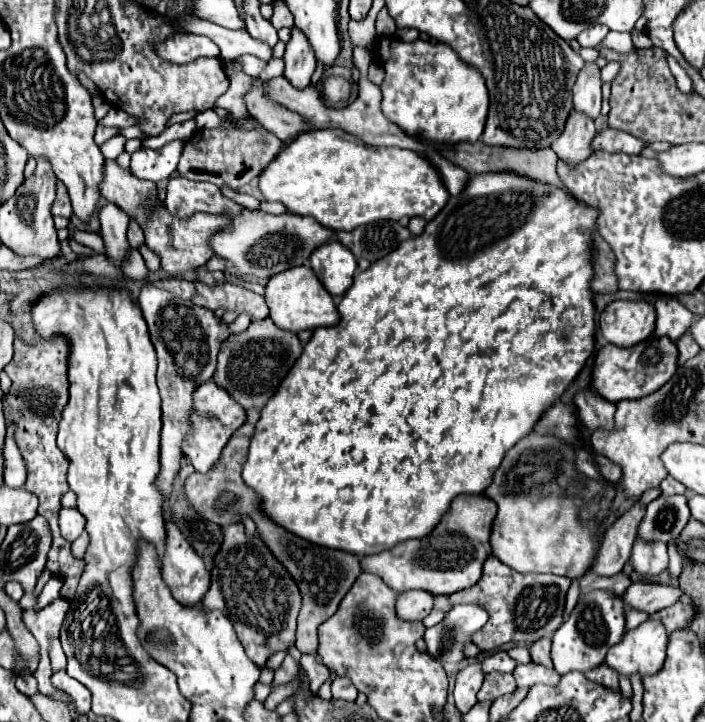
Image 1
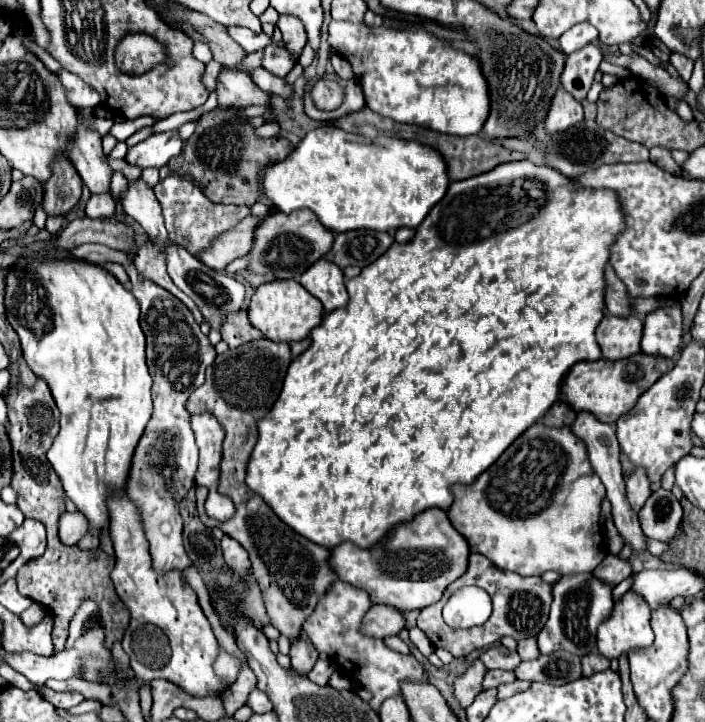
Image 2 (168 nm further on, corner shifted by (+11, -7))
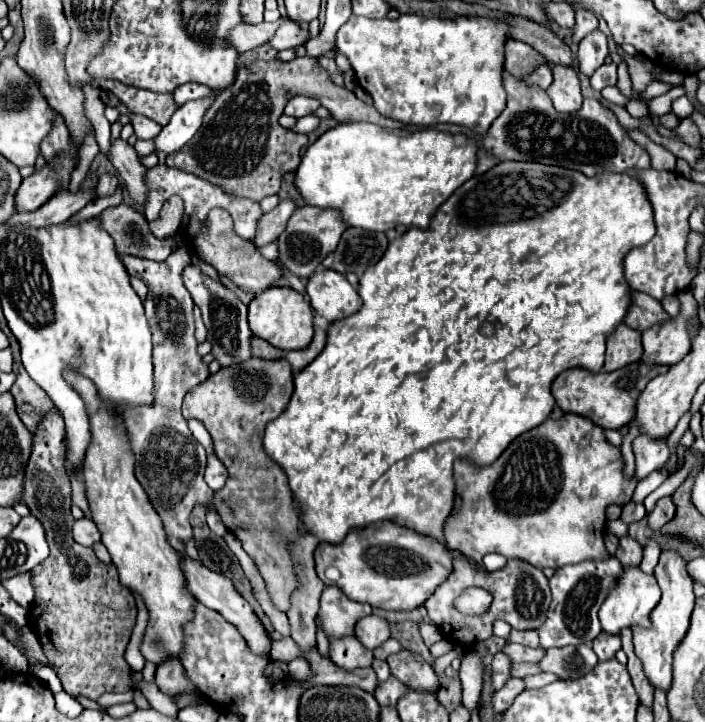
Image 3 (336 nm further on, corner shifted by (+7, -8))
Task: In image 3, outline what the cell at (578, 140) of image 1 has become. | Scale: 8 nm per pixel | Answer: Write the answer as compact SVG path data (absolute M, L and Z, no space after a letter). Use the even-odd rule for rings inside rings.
M552 64L554 82L548 88L548 96L558 112L578 112L582 106L578 74L570 66Z

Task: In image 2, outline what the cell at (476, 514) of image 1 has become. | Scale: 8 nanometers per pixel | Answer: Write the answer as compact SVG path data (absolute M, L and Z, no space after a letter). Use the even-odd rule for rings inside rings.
M434 507L418 513L412 521L396 525L380 545L372 549L360 549L350 541L330 549L332 571L338 579L350 583L356 589L364 589L370 601L396 607L398 611L424 609L436 603L444 589L464 575L468 565L468 541L452 527L446 511Z

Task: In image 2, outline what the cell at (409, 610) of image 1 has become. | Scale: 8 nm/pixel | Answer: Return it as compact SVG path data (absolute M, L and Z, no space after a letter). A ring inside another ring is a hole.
M372 605L364 615L364 621L360 627L364 635L376 637L376 639L398 635L400 629L404 629L404 615L398 609L392 609L388 605Z

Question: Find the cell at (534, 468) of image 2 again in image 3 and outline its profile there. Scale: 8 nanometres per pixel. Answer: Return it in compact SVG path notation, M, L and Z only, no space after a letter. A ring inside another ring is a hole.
M564 414L560 420L548 418L540 426L520 434L490 466L476 468L466 460L454 462L454 484L456 494L462 496L462 508L444 524L446 544L476 562L484 554L496 552L508 560L524 560L538 570L558 570L566 564L610 558L604 546L606 508L608 504L630 502L636 488L636 480L626 480L622 474L620 450L612 450L604 442L604 430L578 414Z

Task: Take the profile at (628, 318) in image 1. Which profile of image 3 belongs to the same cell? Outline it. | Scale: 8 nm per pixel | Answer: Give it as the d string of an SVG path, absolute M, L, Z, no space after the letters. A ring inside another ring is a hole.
M626 324L616 326L616 330L606 340L606 364L604 370L612 372L622 366L628 366L642 358L642 340L640 332L634 328L628 328Z

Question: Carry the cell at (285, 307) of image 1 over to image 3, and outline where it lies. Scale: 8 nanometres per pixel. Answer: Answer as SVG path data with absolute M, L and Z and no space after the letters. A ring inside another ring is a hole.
M274 286L274 288L264 290L248 306L250 330L280 350L306 348L312 342L312 334L314 334L312 320L314 320L314 310L310 302L300 292L292 288L284 288L284 286Z

